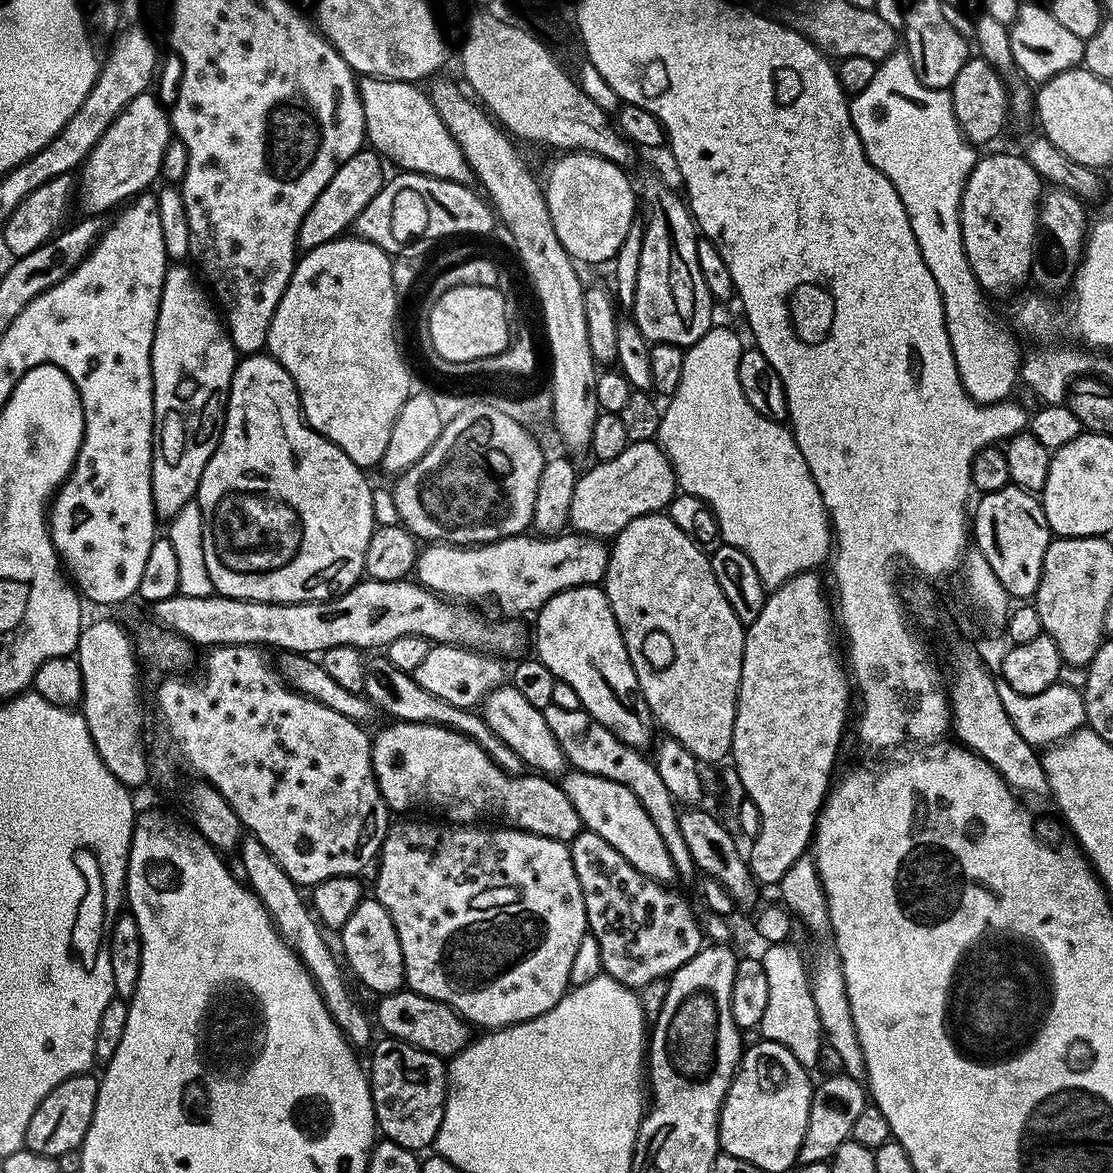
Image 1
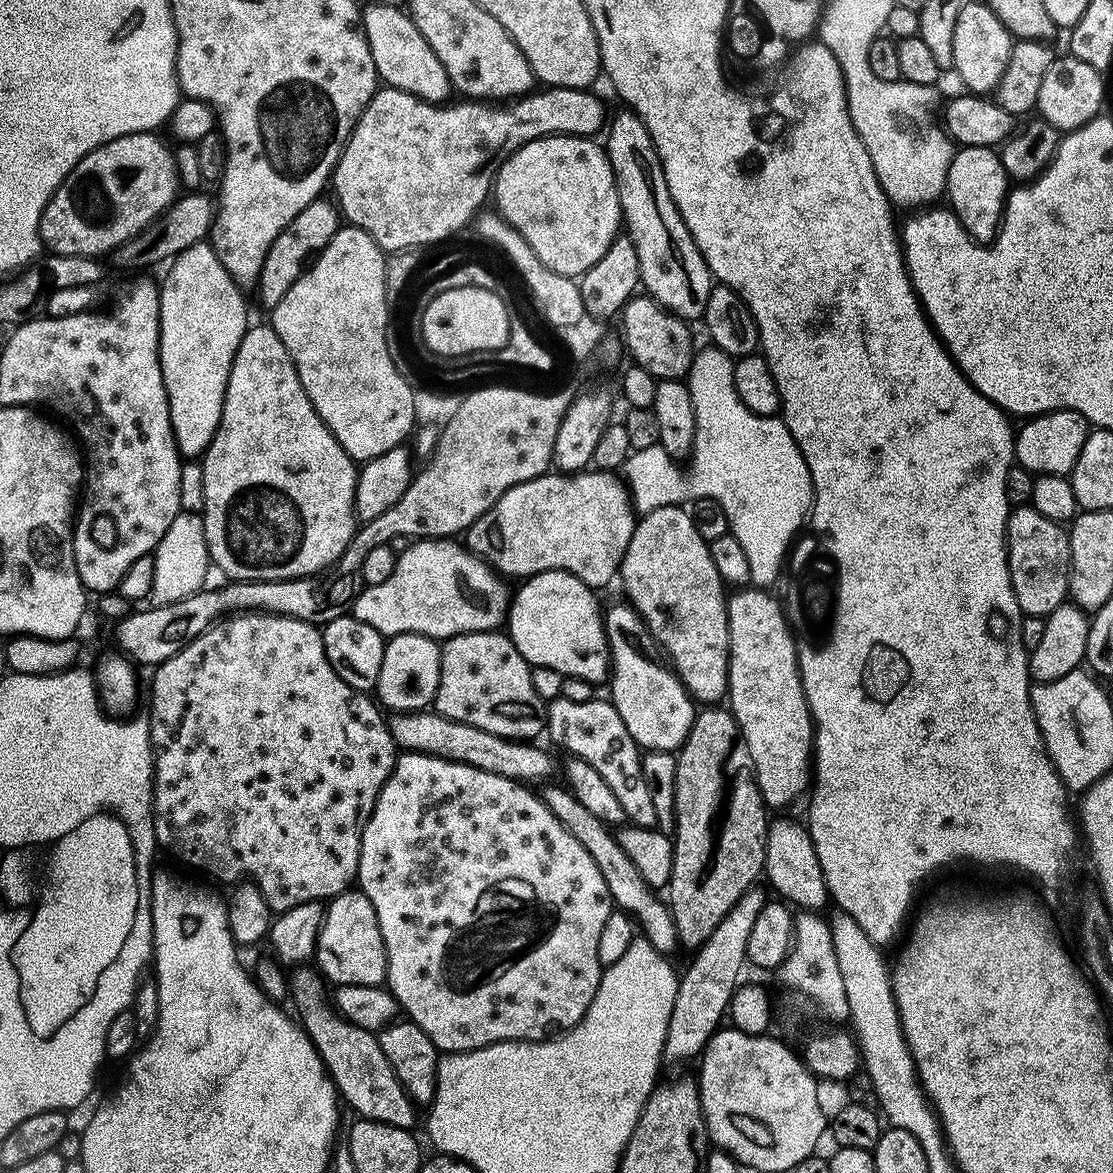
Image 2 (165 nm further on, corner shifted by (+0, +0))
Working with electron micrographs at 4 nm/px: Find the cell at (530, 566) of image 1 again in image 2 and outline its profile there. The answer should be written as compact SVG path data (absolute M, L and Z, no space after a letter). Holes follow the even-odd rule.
M423 539L397 557L394 574L382 586L367 587L353 601L352 616L385 638L422 635L447 642L468 633L501 629L511 609L512 592L484 559L453 539ZM484 600L494 606L484 606Z

